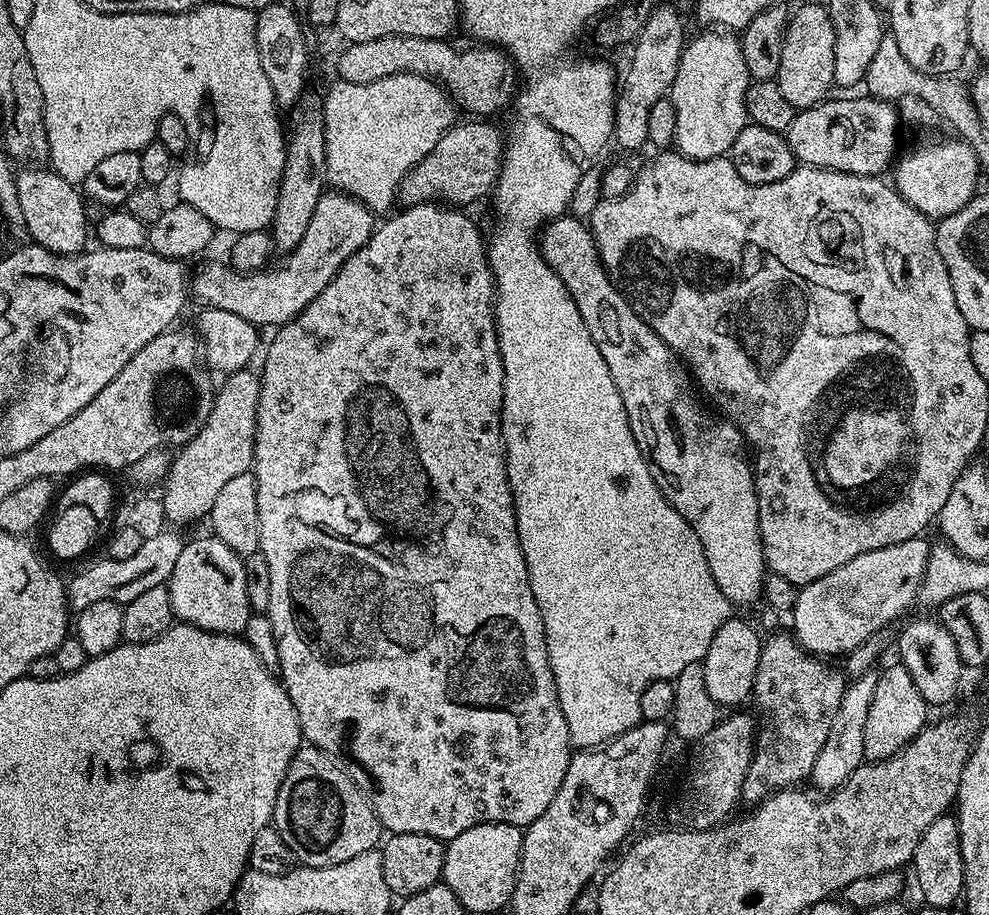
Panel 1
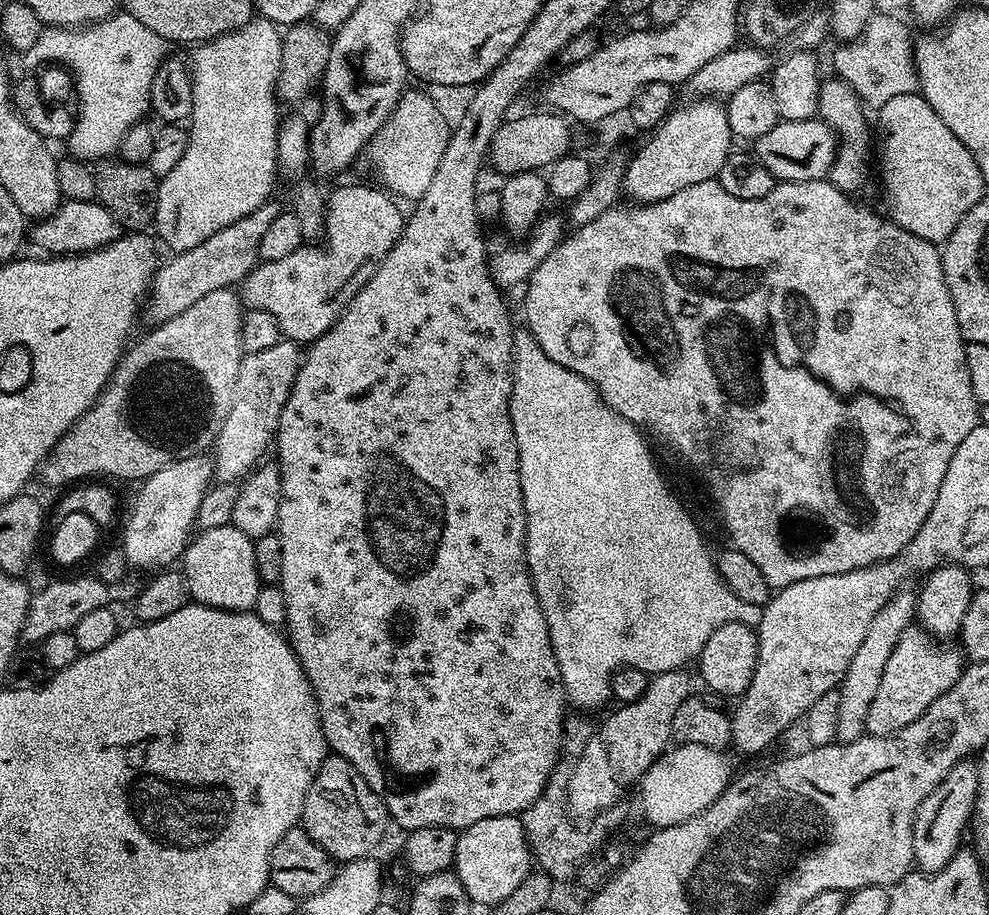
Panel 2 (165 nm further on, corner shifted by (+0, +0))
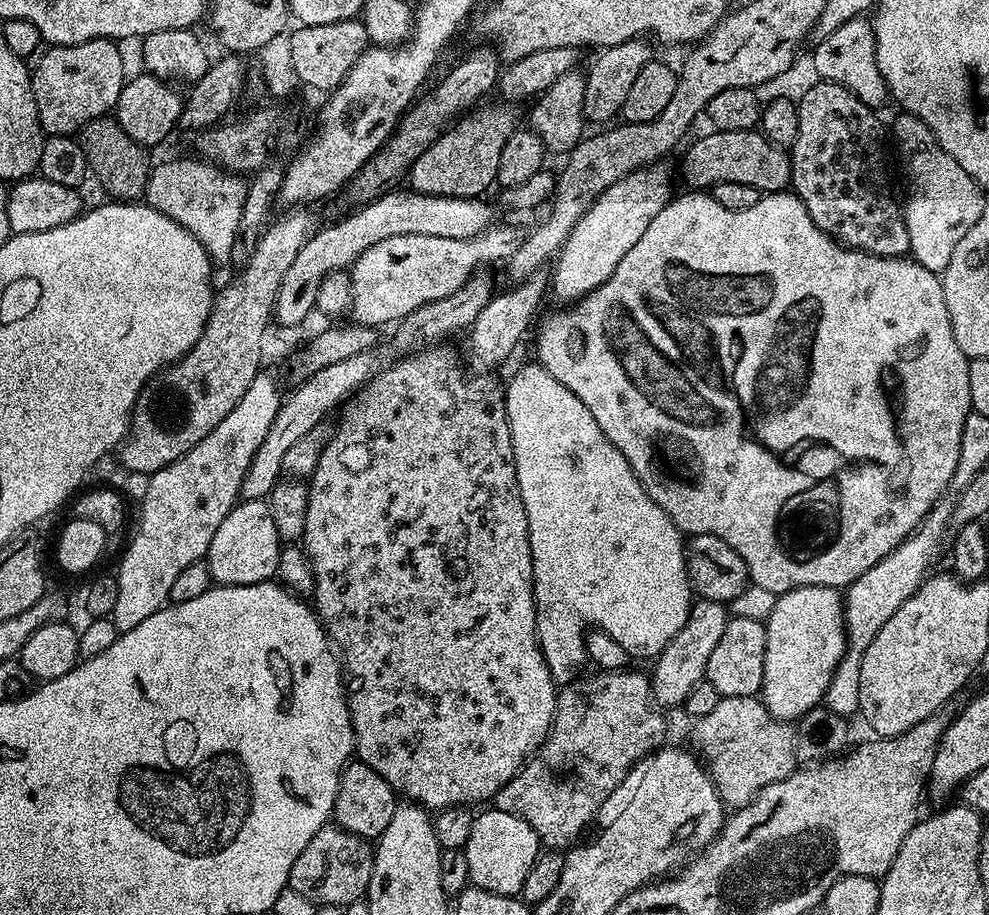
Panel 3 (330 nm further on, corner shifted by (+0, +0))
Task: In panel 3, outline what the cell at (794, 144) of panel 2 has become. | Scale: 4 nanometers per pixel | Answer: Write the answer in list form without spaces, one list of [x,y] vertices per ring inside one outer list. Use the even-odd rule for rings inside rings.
[[[708,130],[684,156],[684,180],[696,190],[708,190],[720,182],[740,182],[761,192],[783,192],[792,183],[792,158],[779,144],[772,144],[759,130]]]

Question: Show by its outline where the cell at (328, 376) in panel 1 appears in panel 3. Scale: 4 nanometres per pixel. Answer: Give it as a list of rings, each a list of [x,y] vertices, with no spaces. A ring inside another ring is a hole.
[[[429,346],[421,351],[412,353],[411,356],[403,356],[402,359],[391,364],[385,372],[380,372],[369,384],[365,384],[359,392],[355,393],[343,405],[339,413],[340,425],[335,425],[330,442],[322,450],[318,458],[318,464],[312,471],[308,486],[308,505],[306,506],[306,526],[304,527],[304,538],[302,547],[308,554],[308,561],[314,574],[314,590],[311,599],[314,601],[315,611],[318,613],[320,623],[323,624],[325,632],[328,633],[331,643],[338,649],[342,657],[342,668],[346,673],[346,695],[348,698],[348,709],[352,719],[352,729],[356,746],[355,755],[359,763],[370,766],[380,777],[388,783],[397,797],[405,801],[419,804],[422,808],[439,810],[442,808],[459,808],[461,806],[476,806],[479,800],[491,801],[514,778],[517,772],[524,767],[524,761],[539,748],[543,740],[548,737],[548,731],[554,718],[556,709],[556,693],[558,685],[552,679],[551,672],[547,668],[546,658],[543,657],[543,649],[539,646],[539,635],[535,628],[535,602],[536,593],[532,590],[532,555],[530,554],[530,538],[528,537],[528,519],[526,510],[522,506],[522,494],[518,490],[518,478],[516,477],[516,463],[514,462],[514,442],[510,434],[510,422],[506,410],[506,388],[503,383],[499,384],[494,375],[487,371],[473,372],[469,370],[456,357],[456,352],[448,346]]]

